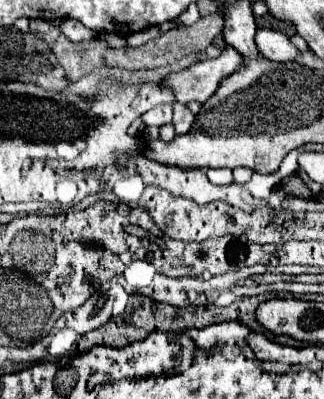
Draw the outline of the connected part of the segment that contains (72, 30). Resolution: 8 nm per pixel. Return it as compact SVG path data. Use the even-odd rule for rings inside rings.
M64 20L64 24L60 26L62 34L66 34L72 42L80 42L80 40L92 40L96 38L100 32L98 30L88 30L86 26L80 26L80 22L76 20Z

